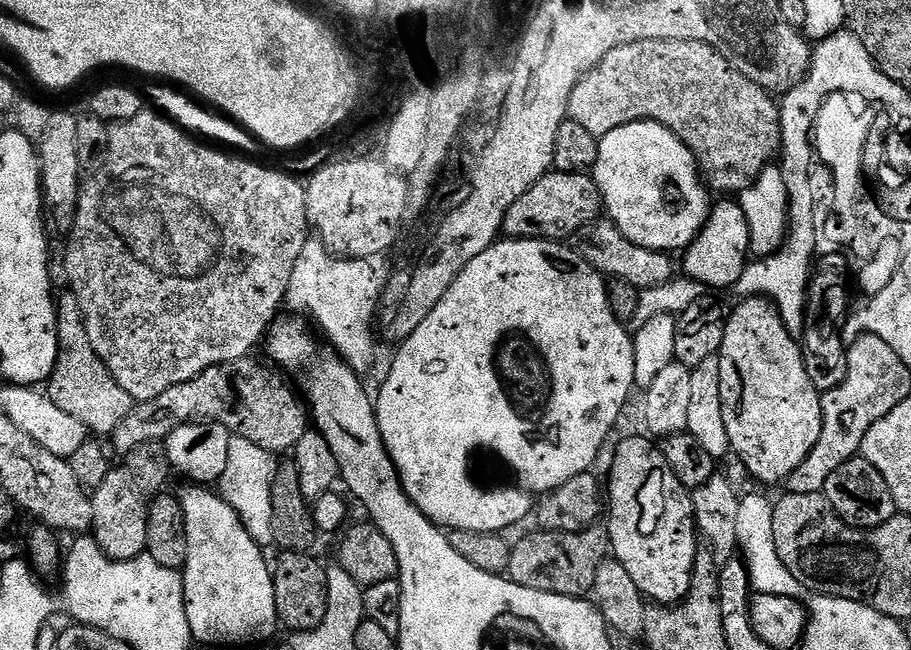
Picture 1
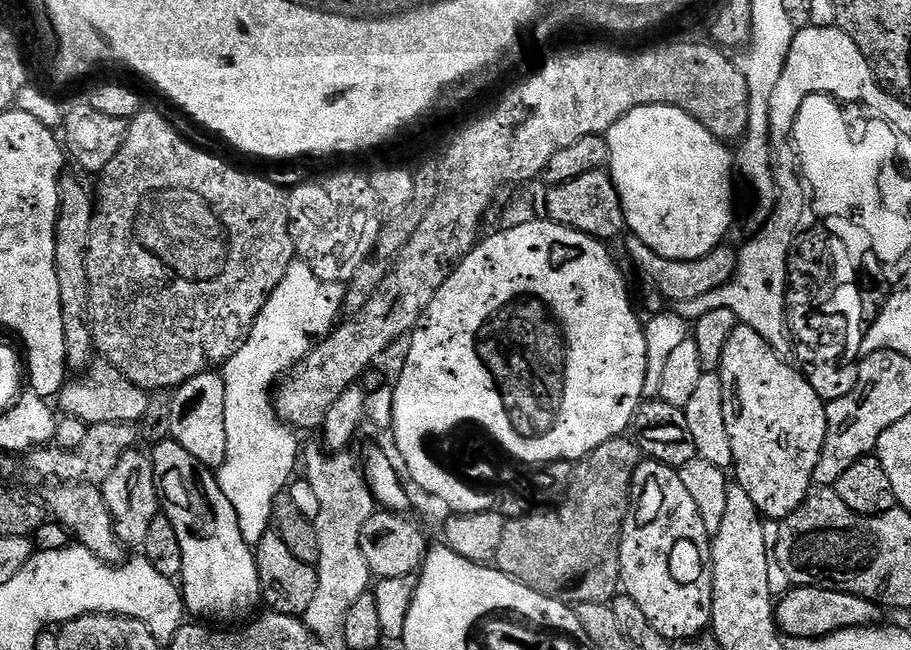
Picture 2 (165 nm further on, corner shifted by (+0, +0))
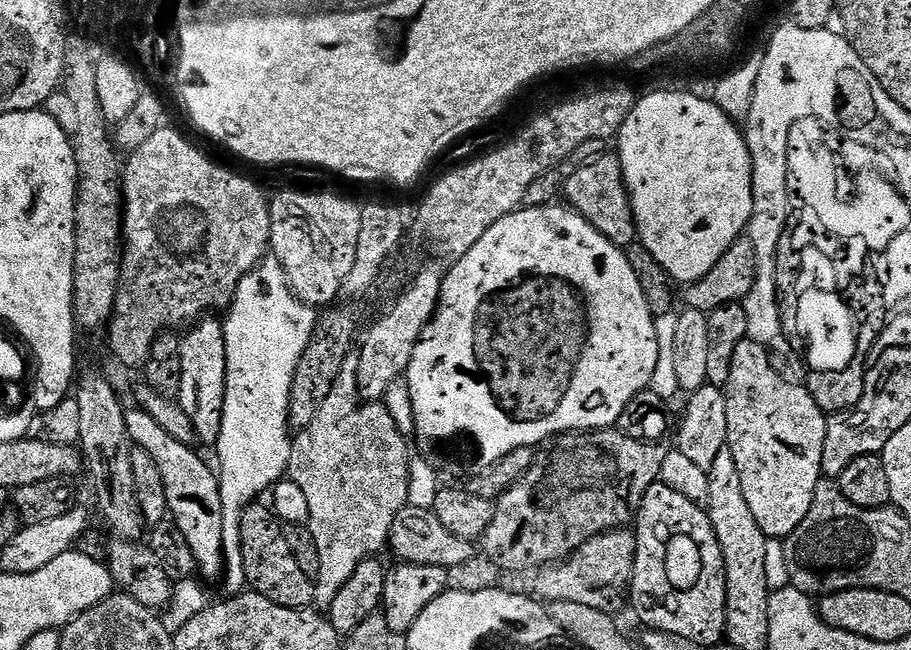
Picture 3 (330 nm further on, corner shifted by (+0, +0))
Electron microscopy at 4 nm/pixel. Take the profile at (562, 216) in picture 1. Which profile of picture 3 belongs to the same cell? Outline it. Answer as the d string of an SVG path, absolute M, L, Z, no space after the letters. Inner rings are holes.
M619 155L596 156L589 164L582 166L582 170L570 174L570 178L564 183L562 196L567 207L586 218L586 222L590 222L590 226L594 226L594 230L598 230L598 234L602 234L614 246L626 249L638 240L632 199L624 181Z

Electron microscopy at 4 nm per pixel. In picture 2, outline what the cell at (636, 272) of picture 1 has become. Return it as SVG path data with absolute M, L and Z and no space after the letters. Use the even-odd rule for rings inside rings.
M629 235L623 241L628 256L648 275L648 280L670 302L689 302L690 299L699 298L709 294L712 290L718 290L723 284L730 283L736 273L737 249L729 246L716 248L710 254L706 254L697 260L671 260L646 246L634 235Z

